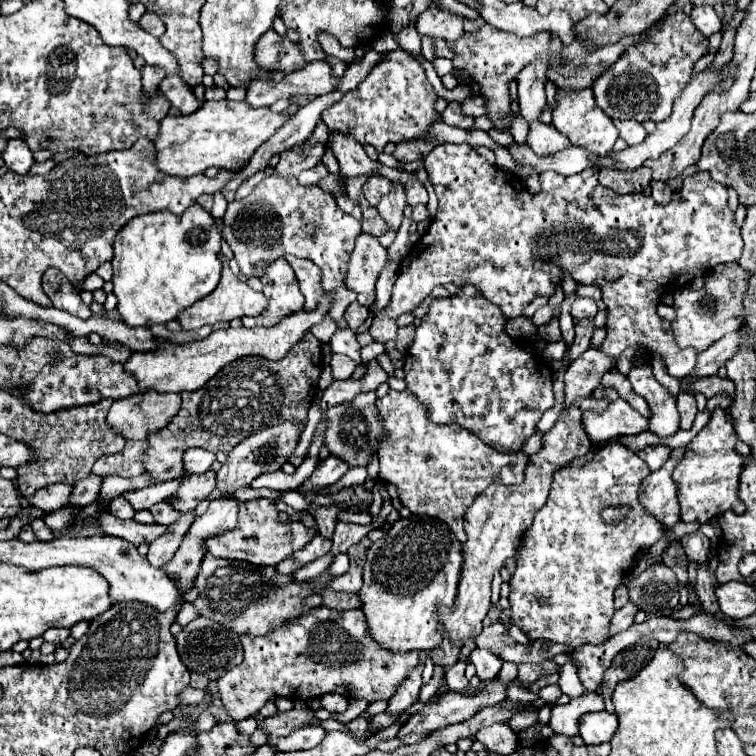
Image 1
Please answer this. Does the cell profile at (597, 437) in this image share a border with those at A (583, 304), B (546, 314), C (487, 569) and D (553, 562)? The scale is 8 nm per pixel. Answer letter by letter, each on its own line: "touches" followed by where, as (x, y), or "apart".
A: apart
B: apart
C: touches (581, 419)
D: touches (608, 441)

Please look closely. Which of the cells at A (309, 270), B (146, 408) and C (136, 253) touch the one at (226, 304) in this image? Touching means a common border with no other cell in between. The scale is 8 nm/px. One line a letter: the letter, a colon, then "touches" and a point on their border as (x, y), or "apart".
A: apart
B: apart
C: touches (208, 293)

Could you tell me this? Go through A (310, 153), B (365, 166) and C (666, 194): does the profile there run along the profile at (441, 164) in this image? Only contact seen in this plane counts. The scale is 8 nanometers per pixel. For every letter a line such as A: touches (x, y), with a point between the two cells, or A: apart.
A: apart
B: apart
C: touches (661, 203)

